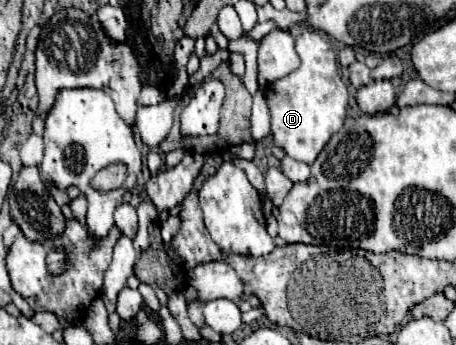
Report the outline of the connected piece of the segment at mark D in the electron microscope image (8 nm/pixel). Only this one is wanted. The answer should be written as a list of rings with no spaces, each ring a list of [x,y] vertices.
[[[305,30],[297,36],[295,46],[301,56],[299,70],[271,82],[265,90],[265,100],[271,114],[271,136],[275,146],[285,150],[287,156],[311,164],[327,140],[341,130],[347,116],[345,106],[349,102],[349,92],[341,80],[337,56],[329,40],[319,32]]]

